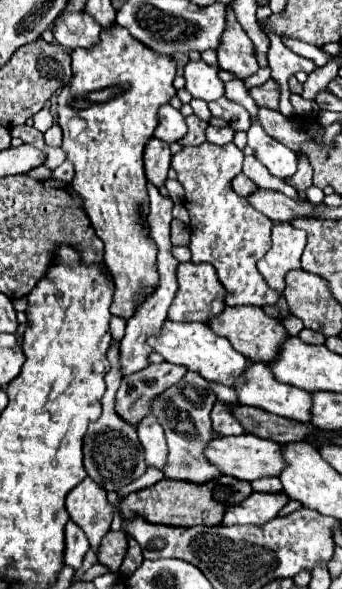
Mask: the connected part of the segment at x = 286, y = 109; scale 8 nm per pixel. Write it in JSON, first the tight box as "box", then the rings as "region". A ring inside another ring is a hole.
{"box":[268,32,318,117],"region":[[[268,32],[268,38],[270,38],[270,50],[268,50],[268,64],[272,68],[272,78],[278,82],[280,86],[280,106],[279,111],[286,117],[292,117],[294,115],[294,109],[290,102],[291,92],[288,87],[288,78],[300,70],[304,72],[312,72],[316,70],[318,66],[312,62],[312,60],[306,60],[304,56],[298,56],[294,54],[290,48],[284,46],[282,38],[274,32]]]}

